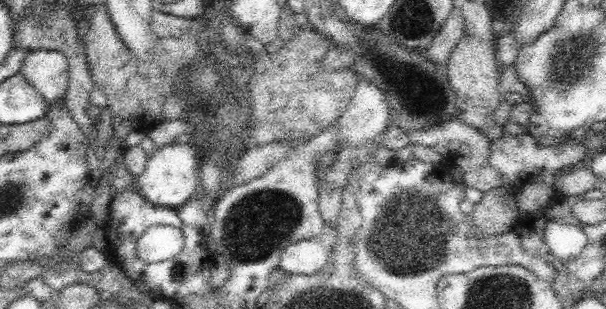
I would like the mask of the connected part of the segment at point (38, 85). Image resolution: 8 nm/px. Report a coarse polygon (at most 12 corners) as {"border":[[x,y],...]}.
{"border":[[60,51],[28,53],[20,74],[48,106],[68,89]]}

